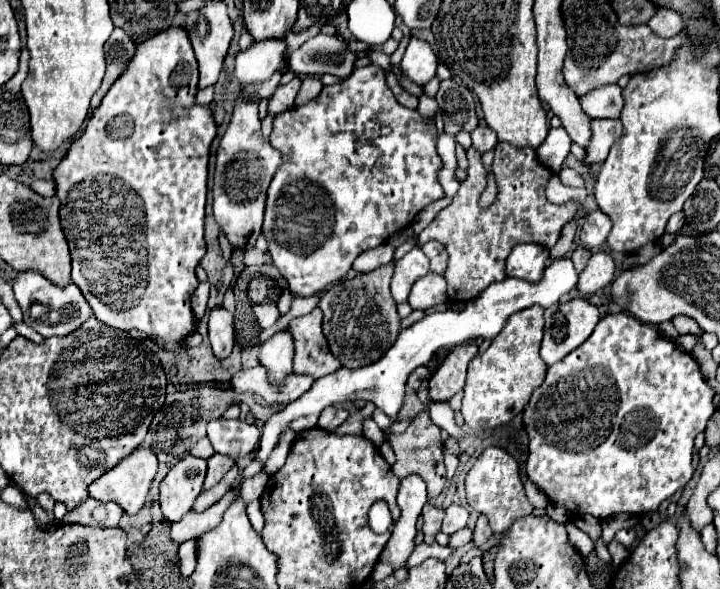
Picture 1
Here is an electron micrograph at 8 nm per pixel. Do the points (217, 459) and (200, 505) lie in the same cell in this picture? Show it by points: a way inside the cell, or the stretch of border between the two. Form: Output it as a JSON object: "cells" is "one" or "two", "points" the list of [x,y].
{"cells":"two","points":[[203,490],[211,489],[213,485],[216,485],[229,472],[229,469],[232,469],[235,466]]}

